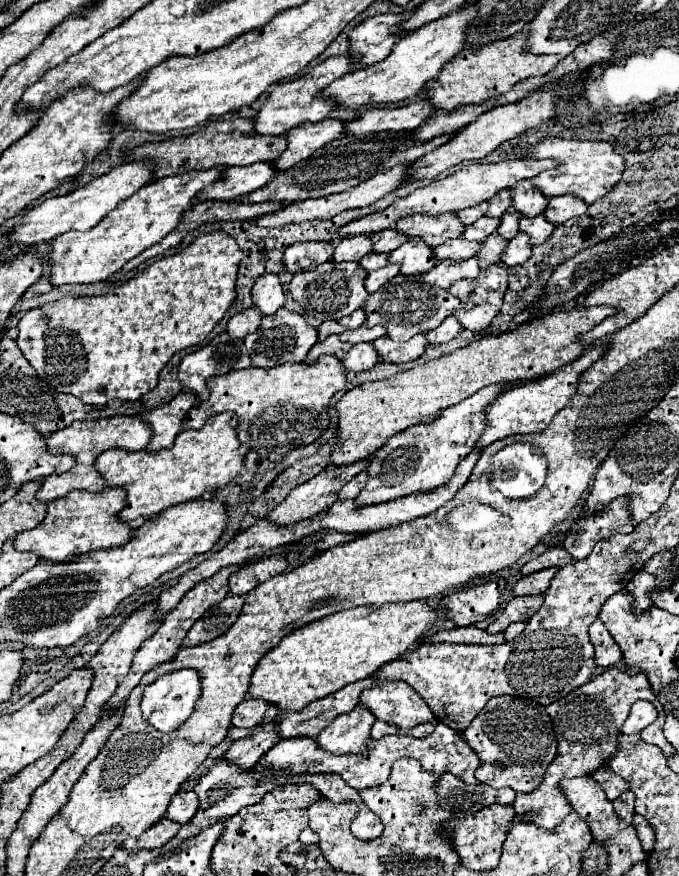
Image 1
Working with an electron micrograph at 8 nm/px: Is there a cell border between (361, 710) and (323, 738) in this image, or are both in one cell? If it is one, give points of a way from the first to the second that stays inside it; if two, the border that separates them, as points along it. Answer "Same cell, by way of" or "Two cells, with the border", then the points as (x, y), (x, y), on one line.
Same cell, by way of (362, 726), (335, 742)

